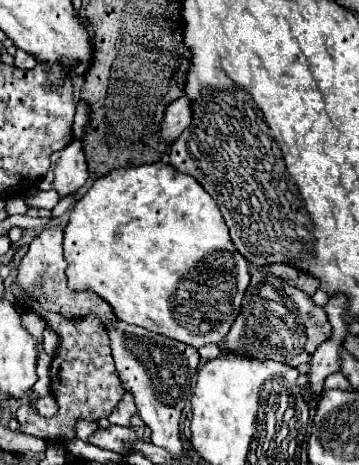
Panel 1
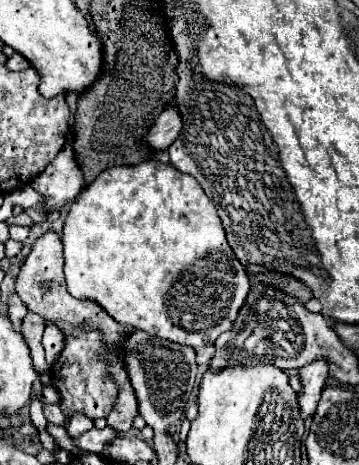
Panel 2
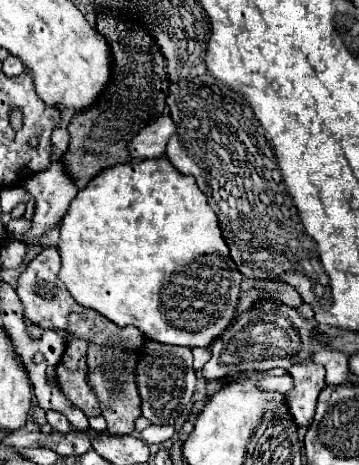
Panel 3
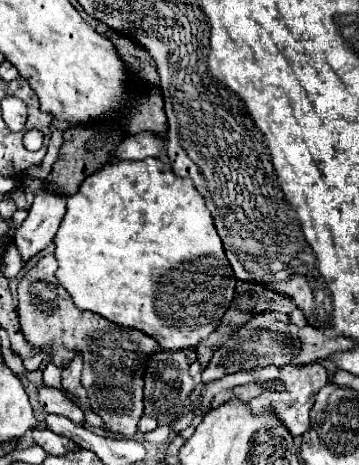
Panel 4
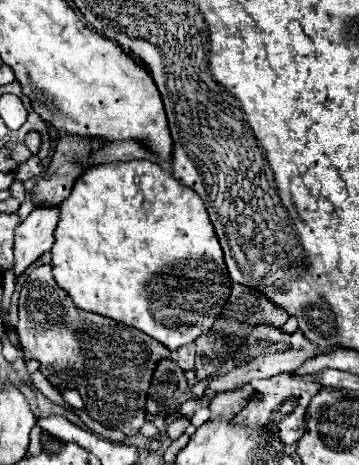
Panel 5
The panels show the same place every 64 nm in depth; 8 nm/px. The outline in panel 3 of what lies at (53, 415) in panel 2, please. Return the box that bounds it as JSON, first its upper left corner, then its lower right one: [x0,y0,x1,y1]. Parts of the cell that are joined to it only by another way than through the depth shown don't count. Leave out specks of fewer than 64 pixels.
[46,410,72,434]

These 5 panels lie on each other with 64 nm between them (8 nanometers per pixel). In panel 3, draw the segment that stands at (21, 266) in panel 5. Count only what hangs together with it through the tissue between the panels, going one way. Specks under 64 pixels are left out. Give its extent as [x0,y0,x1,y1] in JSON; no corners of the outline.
[20,160,78,246]

